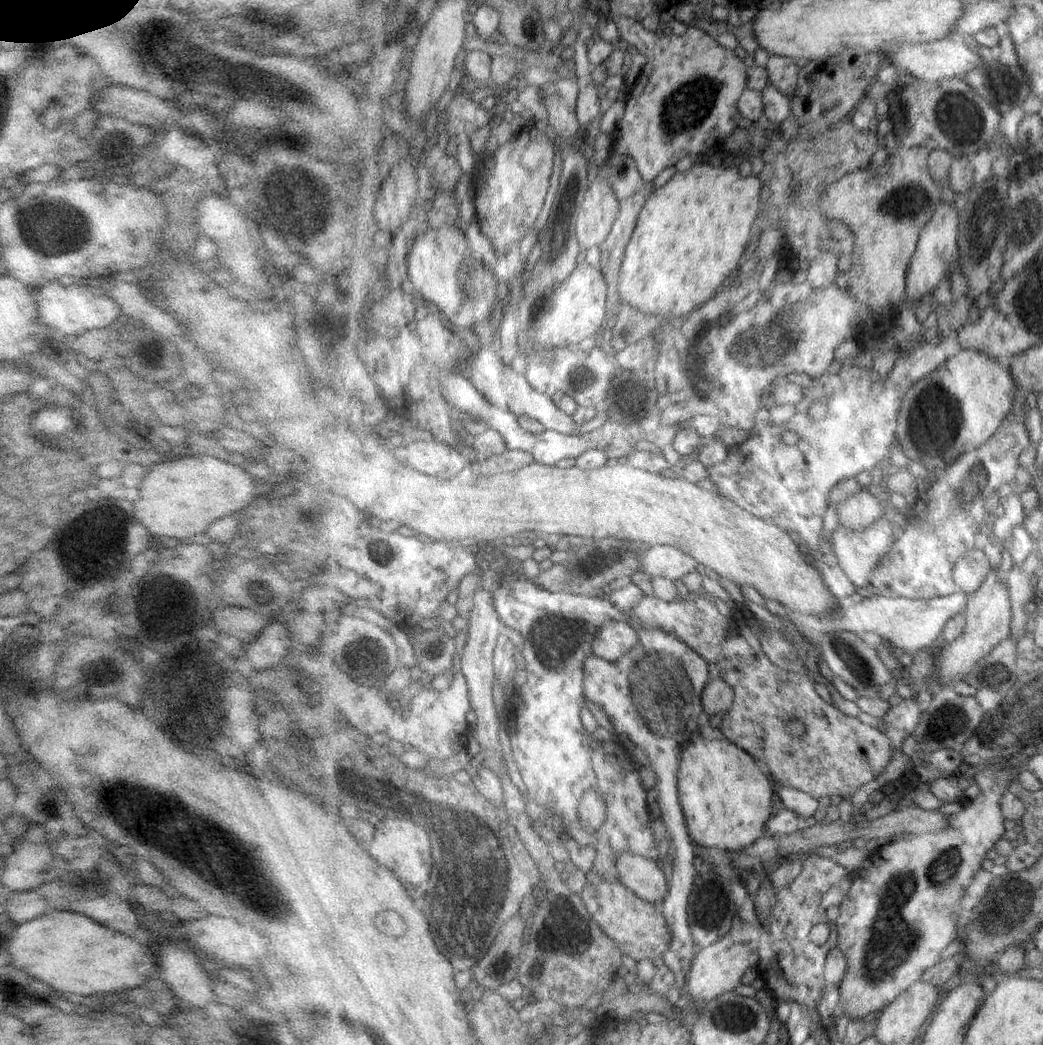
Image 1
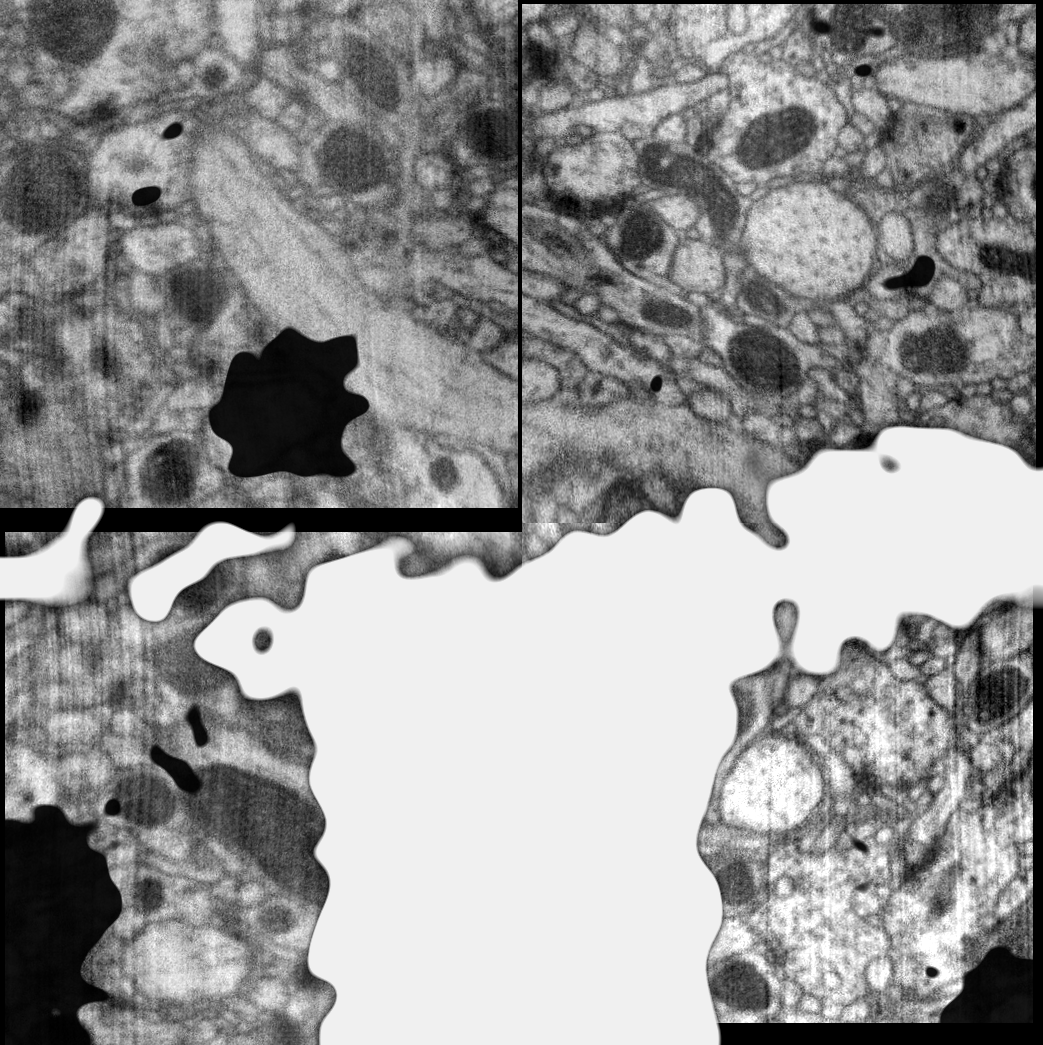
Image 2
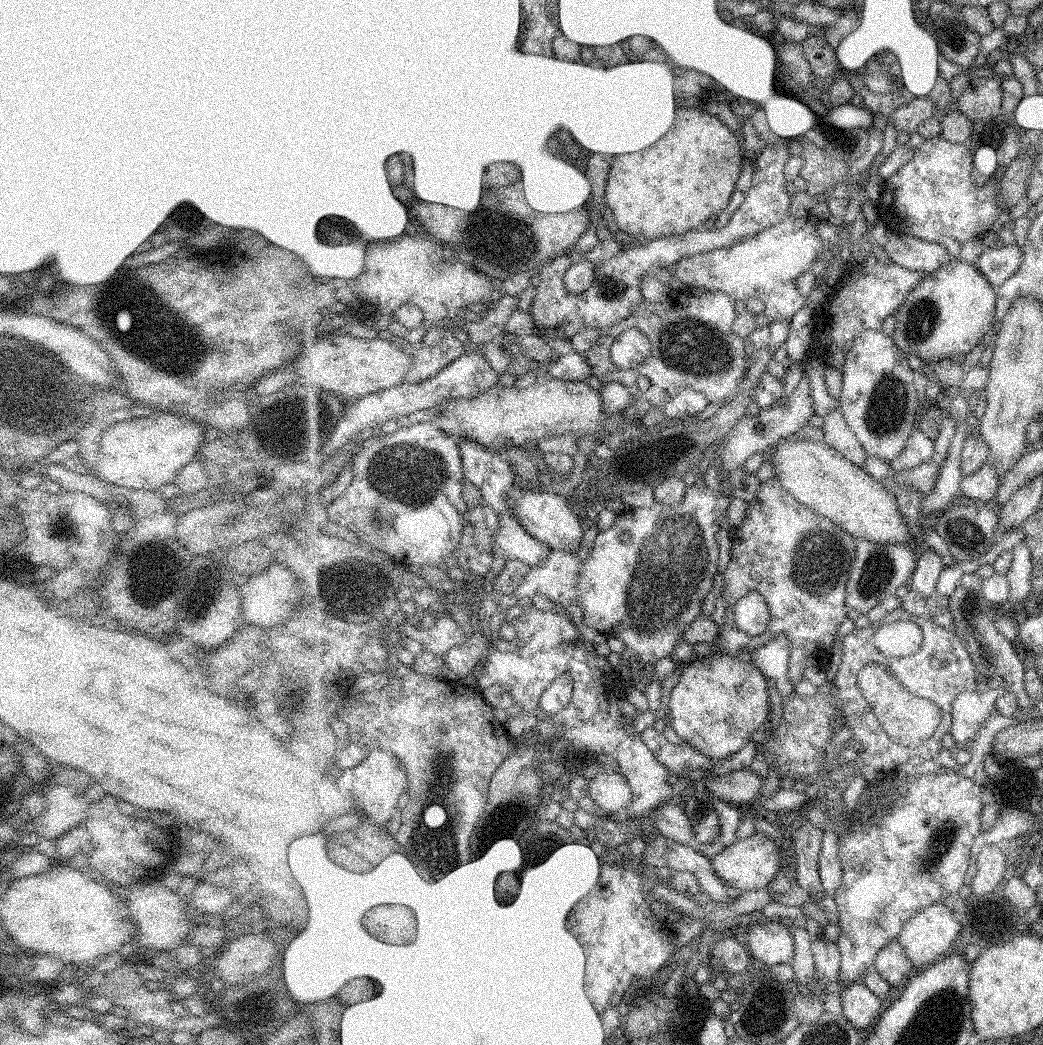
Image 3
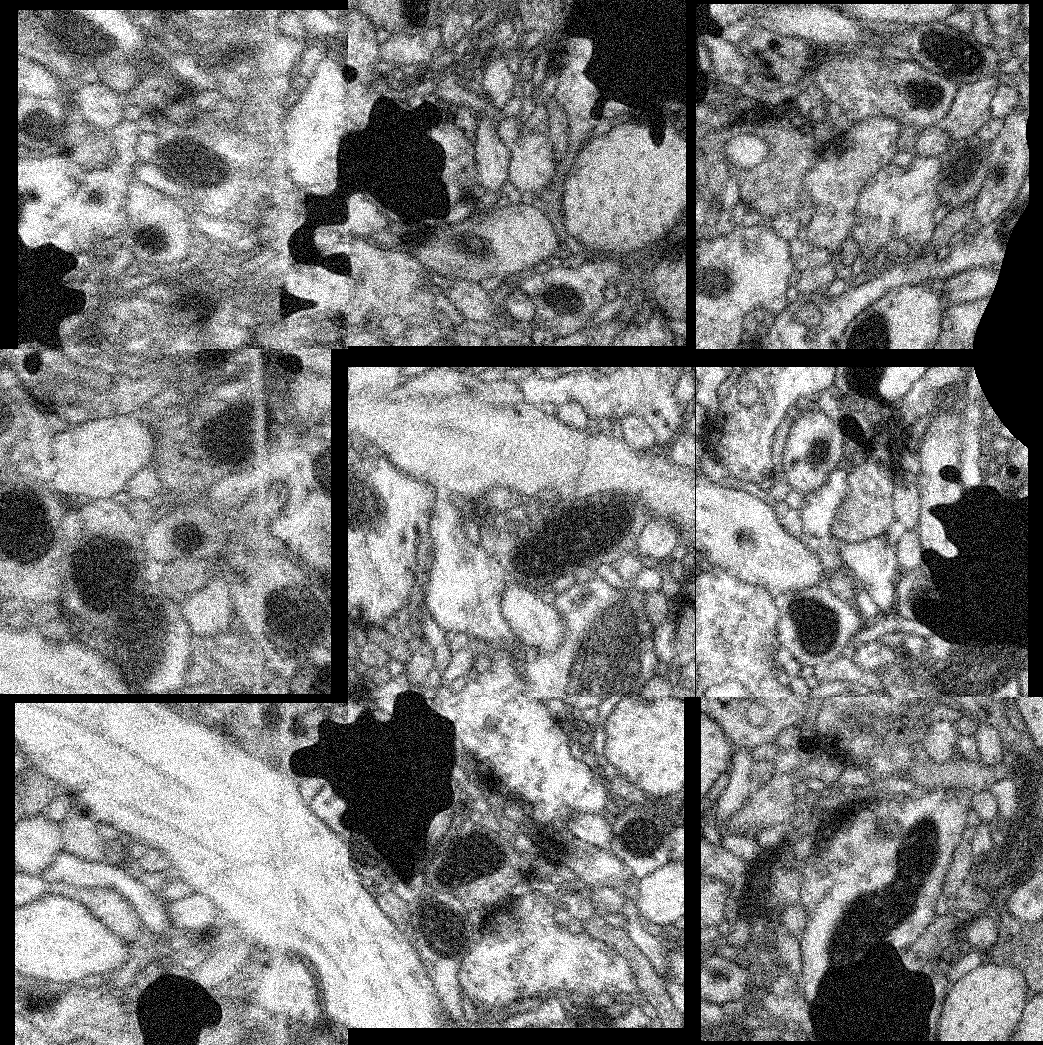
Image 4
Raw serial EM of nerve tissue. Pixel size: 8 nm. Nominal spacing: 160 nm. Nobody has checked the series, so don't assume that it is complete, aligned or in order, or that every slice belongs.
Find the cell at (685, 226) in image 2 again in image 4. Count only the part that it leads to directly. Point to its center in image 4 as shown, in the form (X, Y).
(533, 164)

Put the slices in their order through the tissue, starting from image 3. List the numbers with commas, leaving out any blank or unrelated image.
3, 4, 1, 2

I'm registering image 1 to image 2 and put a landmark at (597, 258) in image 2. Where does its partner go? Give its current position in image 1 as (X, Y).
(510, 312)

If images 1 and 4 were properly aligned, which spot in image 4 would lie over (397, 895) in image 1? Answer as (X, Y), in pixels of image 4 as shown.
(330, 840)

